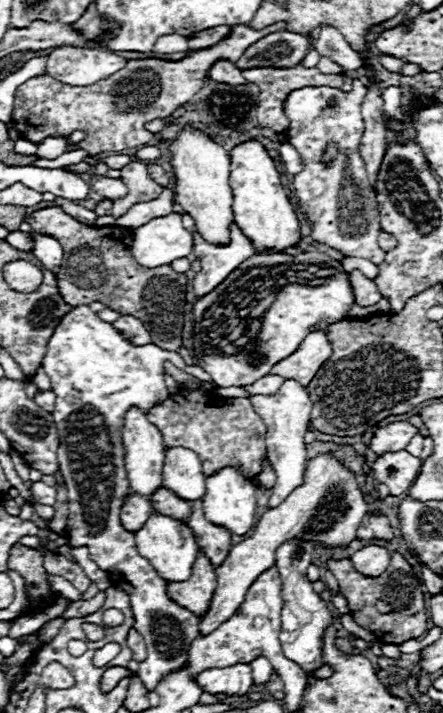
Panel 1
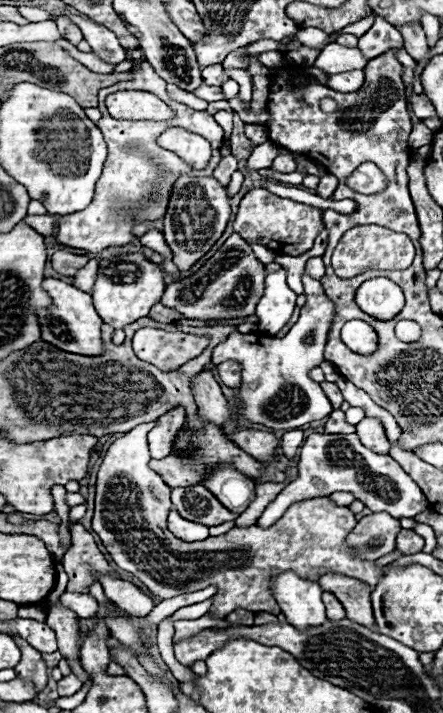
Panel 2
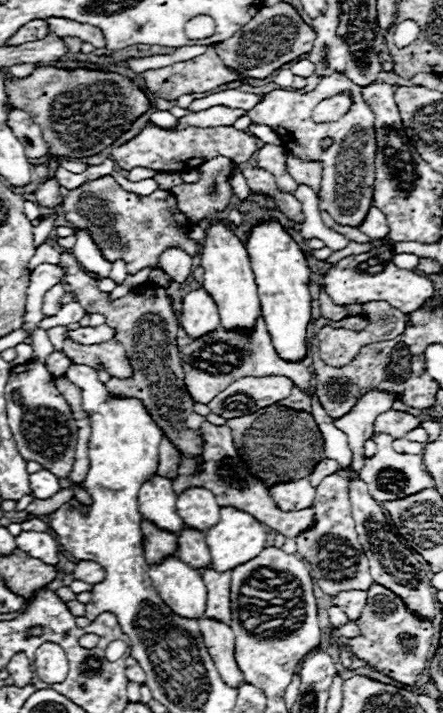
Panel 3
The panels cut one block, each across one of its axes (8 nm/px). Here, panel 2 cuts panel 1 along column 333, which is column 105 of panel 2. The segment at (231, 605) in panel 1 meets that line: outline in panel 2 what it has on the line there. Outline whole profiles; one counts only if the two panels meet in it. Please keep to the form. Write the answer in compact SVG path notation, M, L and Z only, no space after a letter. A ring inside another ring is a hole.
M154 422L140 424L118 438L106 452L96 480L96 510L92 526L102 538L112 560L126 572L140 578L160 600L184 592L196 592L210 584L218 586L209 612L198 620L176 620L174 642L192 638L202 630L212 628L216 621L236 608L250 612L278 614L280 608L270 594L270 576L276 572L300 572L304 578L316 580L320 572L344 572L372 588L380 582L386 568L372 560L362 560L346 544L346 536L356 526L356 518L348 506L336 506L330 498L310 498L292 504L286 514L270 528L248 526L232 528L222 536L210 536L202 542L176 540L164 520L172 508L170 488L150 470L150 450L146 434Z

